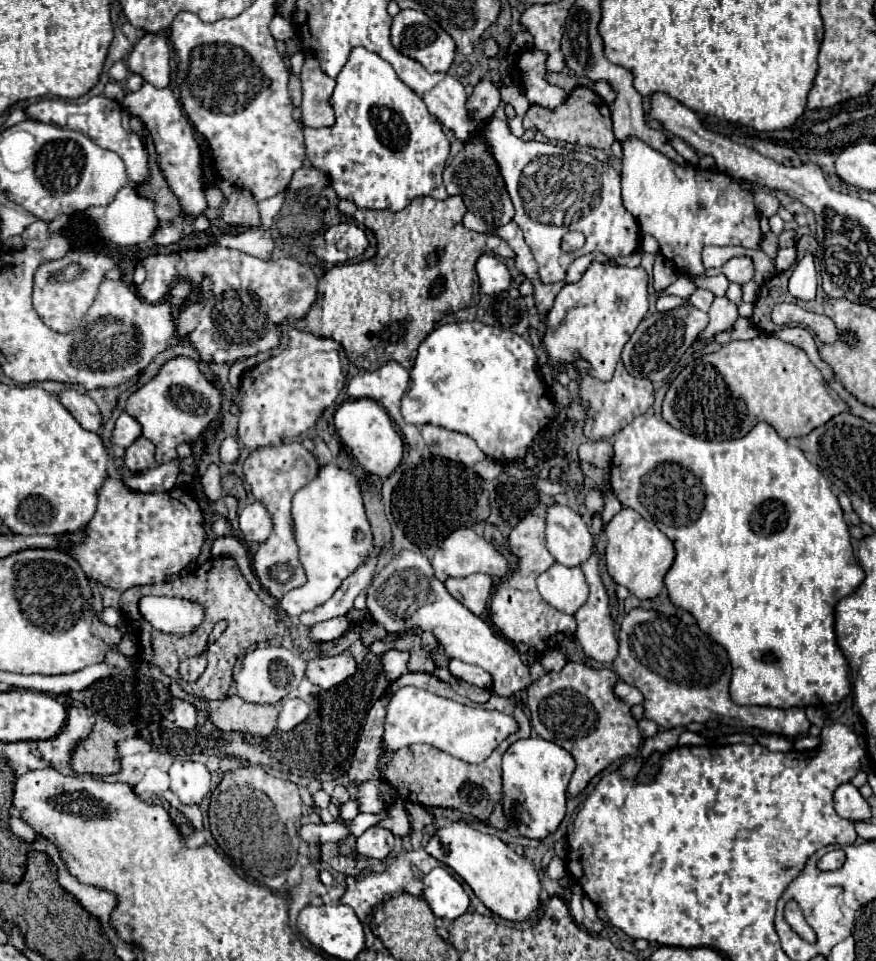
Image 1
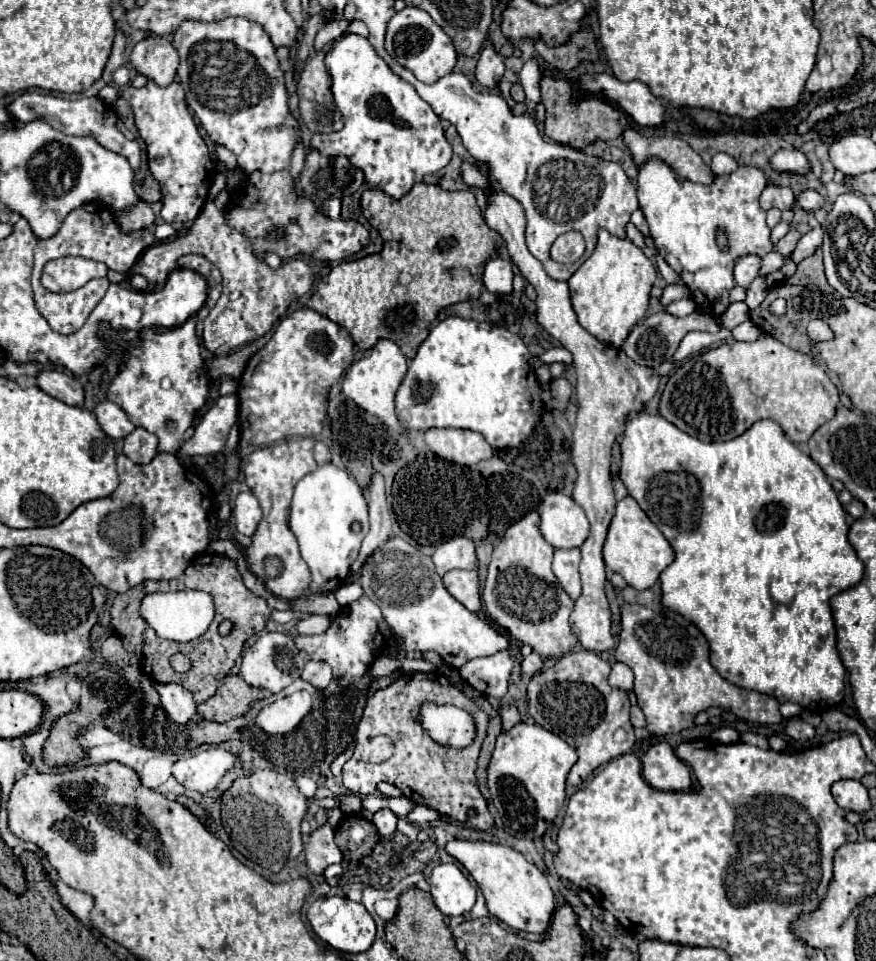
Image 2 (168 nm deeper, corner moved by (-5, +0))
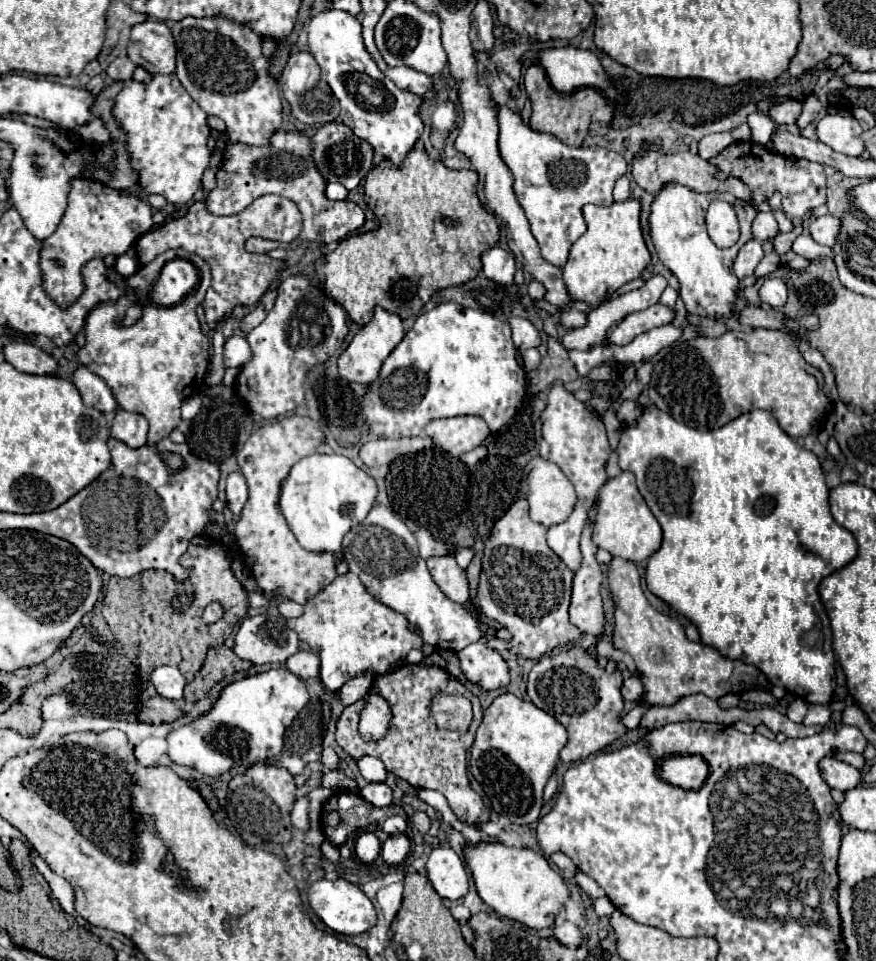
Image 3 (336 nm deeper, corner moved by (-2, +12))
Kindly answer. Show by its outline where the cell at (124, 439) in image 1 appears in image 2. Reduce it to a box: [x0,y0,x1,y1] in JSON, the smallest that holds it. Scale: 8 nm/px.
[94,400,134,438]

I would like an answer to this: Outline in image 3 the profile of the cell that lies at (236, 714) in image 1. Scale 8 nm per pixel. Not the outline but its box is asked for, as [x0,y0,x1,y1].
[185,646,251,702]

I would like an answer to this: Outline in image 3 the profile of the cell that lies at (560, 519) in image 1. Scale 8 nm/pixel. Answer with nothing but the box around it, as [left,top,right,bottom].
[524,458,577,528]

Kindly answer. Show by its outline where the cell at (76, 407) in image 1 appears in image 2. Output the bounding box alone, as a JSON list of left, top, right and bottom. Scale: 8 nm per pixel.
[36,370,84,406]

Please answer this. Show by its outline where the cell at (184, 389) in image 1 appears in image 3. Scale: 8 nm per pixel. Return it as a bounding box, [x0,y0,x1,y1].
[77,248,211,444]

